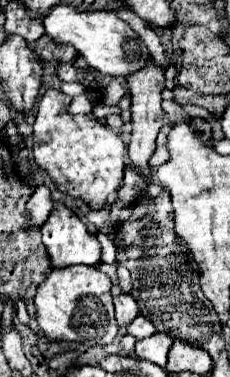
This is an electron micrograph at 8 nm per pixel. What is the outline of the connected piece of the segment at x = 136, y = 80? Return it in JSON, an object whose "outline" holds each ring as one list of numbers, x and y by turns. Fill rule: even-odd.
{"outline":[[150,61,146,67,142,67,142,71,136,71,134,75,126,77,128,81,128,91,130,91,130,99,132,99,132,137,128,143,128,157,134,163,134,167,150,177,150,167,148,167,148,159,152,157,152,153,156,151,154,141,158,131,164,125,164,113,162,113,162,89,164,89,164,67,160,67,156,61]]}

